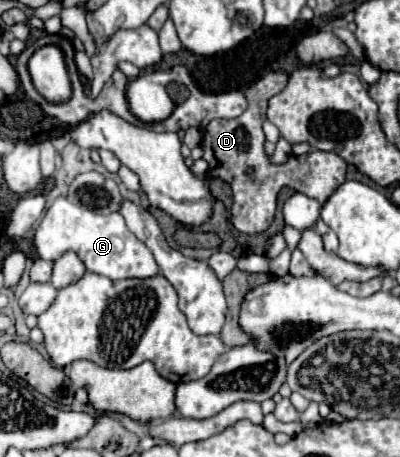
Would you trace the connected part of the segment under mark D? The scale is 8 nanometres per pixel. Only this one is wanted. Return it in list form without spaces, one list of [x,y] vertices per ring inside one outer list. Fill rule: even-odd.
[[[268,72],[254,86],[244,90],[248,94],[248,108],[242,116],[232,120],[212,120],[204,128],[202,150],[204,160],[208,162],[208,176],[220,178],[232,188],[232,208],[230,224],[242,234],[260,234],[264,232],[276,212],[276,196],[280,188],[290,186],[296,192],[302,192],[320,204],[324,204],[330,194],[346,180],[346,162],[336,152],[310,150],[302,156],[290,156],[284,164],[274,164],[264,152],[264,132],[262,122],[266,114],[266,94],[278,94],[286,86],[288,76],[284,72]],[[264,98],[264,100],[262,100]],[[254,168],[254,176],[246,176],[246,170]]]

